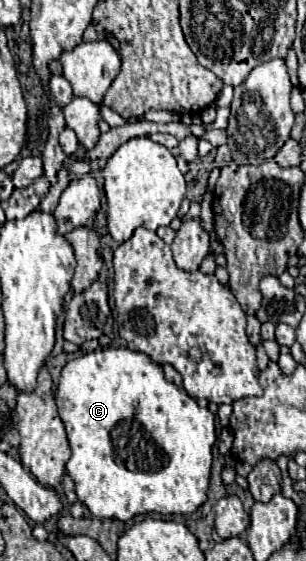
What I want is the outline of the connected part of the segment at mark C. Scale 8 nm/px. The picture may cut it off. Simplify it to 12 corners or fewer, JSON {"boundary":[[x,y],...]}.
{"boundary":[[149,355],[69,361],[55,403],[95,517],[207,501],[215,415]]}

